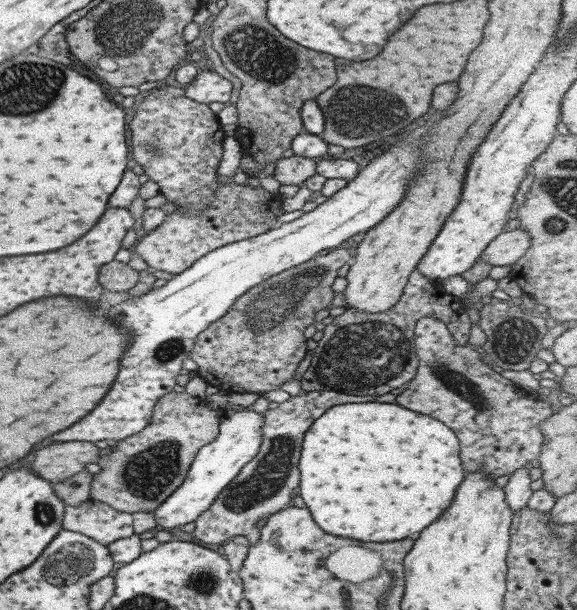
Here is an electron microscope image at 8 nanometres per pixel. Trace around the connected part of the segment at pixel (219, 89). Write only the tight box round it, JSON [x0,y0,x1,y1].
[184,67,231,106]

